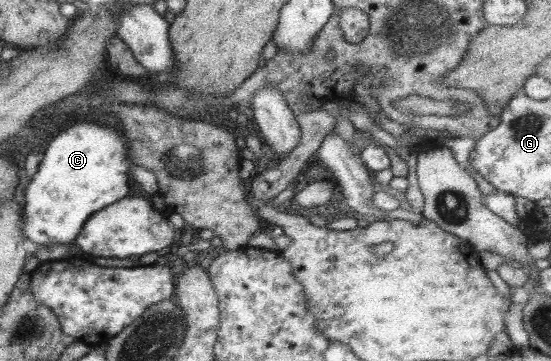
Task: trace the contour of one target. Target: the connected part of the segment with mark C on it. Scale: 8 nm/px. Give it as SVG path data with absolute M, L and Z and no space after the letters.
M72 121L72 125L60 130L42 149L42 161L24 190L24 206L22 206L22 232L36 246L51 246L54 244L72 244L80 226L88 220L90 214L102 210L105 206L118 202L128 195L128 142L122 132L106 124L95 122Z

